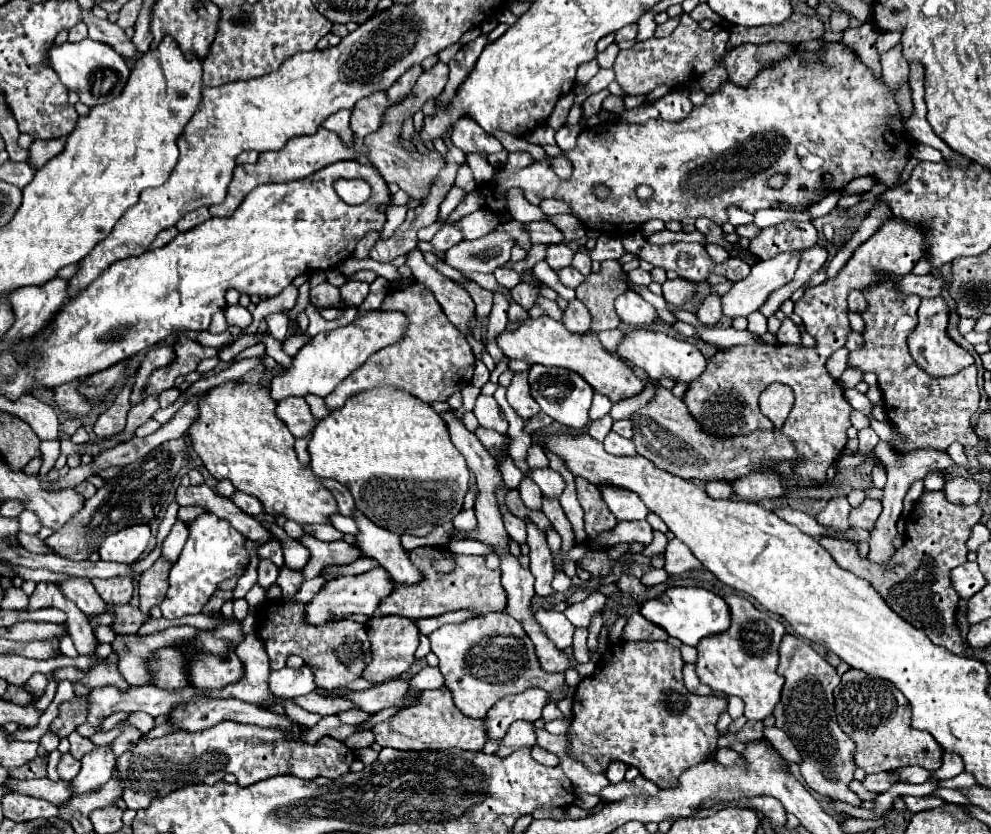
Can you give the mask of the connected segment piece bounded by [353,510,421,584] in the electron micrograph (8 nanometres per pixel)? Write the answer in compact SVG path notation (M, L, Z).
M359 510L353 512L353 520L357 522L357 528L359 528L359 534L355 536L355 540L365 556L375 558L391 574L395 582L413 584L421 580L421 572L409 562L409 556L403 550L397 534L389 530L381 530L369 518L365 518Z

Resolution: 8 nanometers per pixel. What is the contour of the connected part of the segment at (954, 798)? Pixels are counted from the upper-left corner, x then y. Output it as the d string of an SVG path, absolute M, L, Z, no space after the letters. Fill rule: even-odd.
M939 788L939 790L935 792L935 796L943 798L945 802L951 802L951 804L969 804L967 796L965 796L959 788L955 788L955 790L949 790L949 788Z

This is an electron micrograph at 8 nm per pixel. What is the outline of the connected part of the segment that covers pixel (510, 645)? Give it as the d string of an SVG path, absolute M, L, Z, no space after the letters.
M507 612L483 614L463 624L445 624L429 634L429 638L431 652L439 658L445 686L453 692L455 704L465 716L483 718L503 696L517 694L529 686L539 686L551 692L565 684L563 674L549 674L541 668L533 640L523 624Z

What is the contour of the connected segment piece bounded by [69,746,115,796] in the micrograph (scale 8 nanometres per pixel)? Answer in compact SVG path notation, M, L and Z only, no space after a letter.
M101 746L101 750L93 750L93 754L87 754L81 758L81 772L69 782L71 794L81 796L89 790L101 788L113 774L115 756L109 746Z

